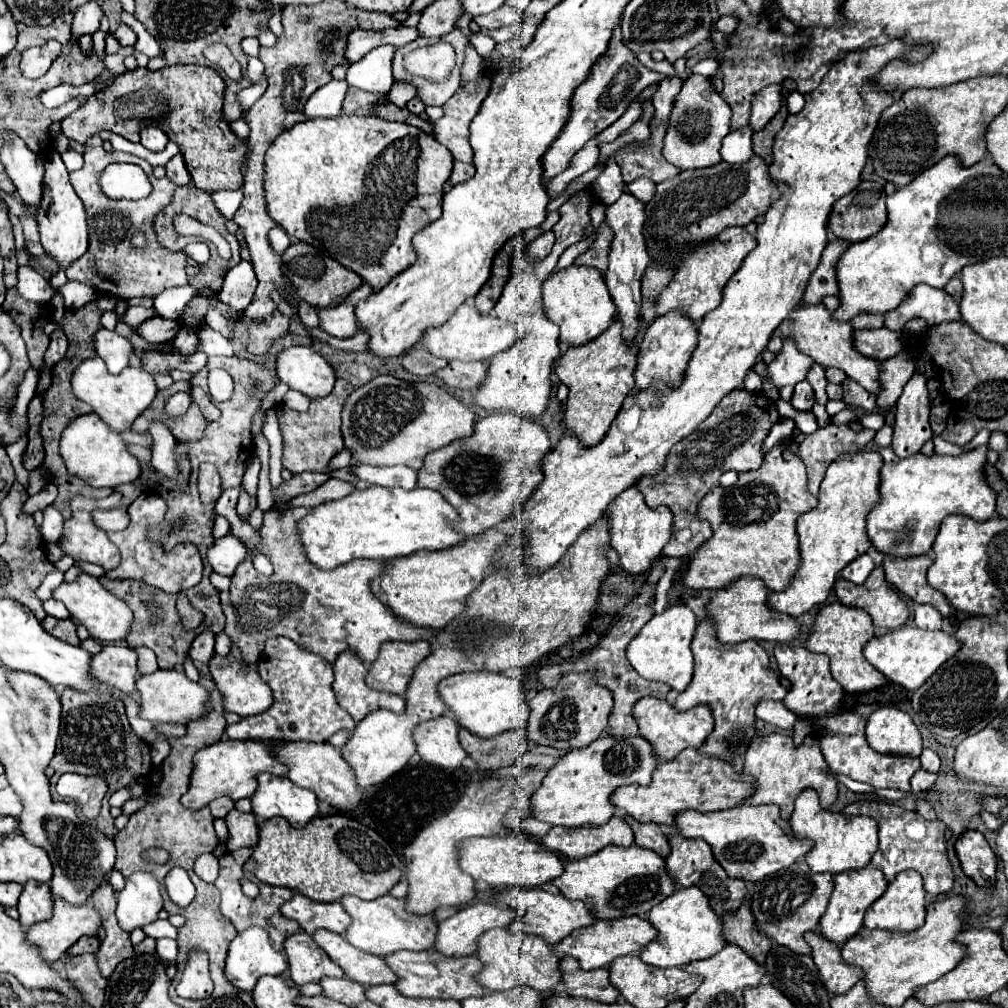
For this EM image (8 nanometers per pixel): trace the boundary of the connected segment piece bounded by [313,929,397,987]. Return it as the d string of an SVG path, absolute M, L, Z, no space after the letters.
M321 929L313 933L313 941L345 971L349 979L361 983L363 987L395 983L397 975L393 975L393 971L387 967L387 963L381 957L355 949L339 933Z

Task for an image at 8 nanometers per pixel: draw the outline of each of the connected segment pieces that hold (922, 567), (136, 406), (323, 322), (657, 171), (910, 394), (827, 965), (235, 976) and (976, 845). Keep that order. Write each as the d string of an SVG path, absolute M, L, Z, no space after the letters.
M927 555L915 559L885 559L885 577L897 587L903 595L911 597L915 603L929 603L943 617L951 617L951 607L947 599L943 599L941 591L935 591L927 583L927 569L931 567L931 559Z
M91 357L79 363L79 367L73 371L71 387L75 397L91 405L93 411L101 417L101 421L117 433L131 429L133 421L151 405L151 401L157 395L153 375L133 367L125 367L125 371L121 371L119 375L111 375L99 357Z
M365 283L359 289L355 289L347 299L343 299L337 307L321 309L319 311L319 329L323 329L325 333L329 333L333 337L339 337L339 339L353 337L359 331L359 325L355 323L355 305L357 305L357 301L365 299L367 295L371 295L371 287Z
M669 117L663 119L659 125L651 127L651 137L647 141L637 143L635 149L625 145L625 147L621 147L619 151L615 151L611 155L615 159L615 163L621 167L625 183L631 183L639 177L649 177L651 181L661 183L661 181L671 179L671 177L681 173L681 169L671 165L661 155L667 125L669 125Z
M915 373L903 387L895 405L895 433L891 447L901 459L919 453L923 443L933 437L929 427L929 393L925 383L927 377Z
M807 933L805 941L811 947L811 957L819 969L819 977L825 985L825 989L833 995L843 995L859 981L859 971L851 971L839 959L839 947L831 941L823 939L819 933Z
M249 927L247 931L239 933L227 951L227 959L225 959L225 977L231 985L239 987L241 991L253 991L255 983L259 977L263 975L283 975L283 971L287 969L287 959L283 953L277 953L271 943L269 943L269 935L263 927Z
M979 831L961 833L955 841L955 853L963 873L979 883L979 887L991 887L995 883L997 857Z

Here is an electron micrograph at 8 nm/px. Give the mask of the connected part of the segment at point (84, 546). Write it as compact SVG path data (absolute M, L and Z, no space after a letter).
M111 493L109 497L105 499L89 499L89 497L83 497L83 495L77 495L73 501L71 501L71 509L73 509L73 517L65 521L63 525L63 535L59 539L59 547L65 555L73 557L75 561L89 561L89 563L97 563L101 565L103 569L115 569L119 565L119 551L117 547L109 541L109 537L99 531L93 521L91 521L91 511L93 509L113 509L117 507L121 501L121 495L119 493Z

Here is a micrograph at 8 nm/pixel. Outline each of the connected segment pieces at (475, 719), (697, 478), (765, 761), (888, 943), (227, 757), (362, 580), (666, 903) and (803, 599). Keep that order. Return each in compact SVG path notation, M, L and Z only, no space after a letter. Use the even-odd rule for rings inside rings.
M457 673L445 677L437 685L437 693L449 711L455 715L459 727L471 731L477 737L495 737L509 729L527 725L527 697L525 687L501 673Z
M735 389L719 401L713 413L691 435L687 435L687 439L681 439L679 443L675 443L675 447L671 447L667 461L659 473L643 475L637 481L637 487L645 495L645 503L651 509L657 509L659 505L667 505L671 509L673 531L689 529L693 533L689 543L677 543L675 539L671 539L663 547L663 555L685 559L711 537L711 525L695 519L699 501L703 499L703 495L707 495L707 491L719 485L719 477L725 471L749 471L761 467L765 459L763 441L777 421L779 413L773 401L765 399L763 395L753 395L745 389Z
M771 733L767 737L759 735L755 741L751 741L743 773L751 775L755 779L755 791L745 799L749 805L763 805L763 803L775 803L781 809L781 817L789 819L793 813L793 803L797 795L805 789L813 789L819 795L819 803L823 809L829 809L833 801L837 799L837 781L827 773L827 763L819 751L819 743L813 739L813 735L807 735L803 745L795 747L791 735L783 733Z
M951 897L929 905L925 925L907 935L895 935L881 929L861 929L841 947L841 957L847 965L861 967L867 993L875 1003L899 1007L913 995L915 987L937 981L959 963L959 959L963 957L963 945L955 943L953 939L961 931L965 915L963 911L963 897Z
M221 739L219 743L205 747L203 751L197 751L193 759L193 771L189 775L189 789L181 797L181 805L187 809L203 809L209 801L227 795L233 801L251 797L257 789L257 773L267 771L275 773L279 777L287 775L287 767L279 763L271 755L271 747L265 741L231 741L231 739Z
M273 507L265 511L263 525L257 531L261 541L253 549L247 549L245 561L239 563L231 577L229 603L223 605L225 633L231 643L239 647L243 661L255 663L265 641L279 635L323 655L329 663L335 663L335 659L349 649L361 661L373 663L385 641L419 641L433 637L431 629L395 621L395 615L375 599L369 581L383 571L383 563L373 559L353 559L331 571L315 569L315 565L307 563L303 547L297 543L297 521L307 511L307 507ZM259 553L269 557L275 569L271 575L261 575L253 567L251 561Z
M677 887L667 899L663 899L657 907L653 907L647 913L647 921L655 927L657 937L643 947L641 961L647 965L669 969L669 967L683 967L691 961L707 959L715 955L719 949L725 947L723 935L721 935L721 919L711 911L707 897L699 887Z
M857 451L855 455L847 455L847 459L837 459L837 463L831 463L819 489L817 507L797 517L799 567L787 589L769 593L767 605L773 611L799 617L825 603L839 571L871 547L871 543L867 543L865 519L867 511L871 511L879 497L881 467L883 459L875 451Z

